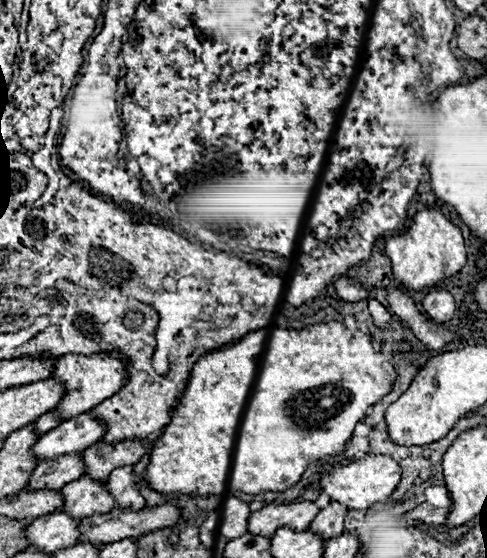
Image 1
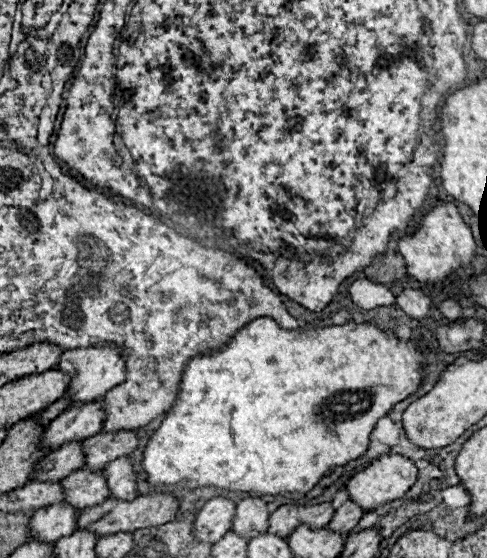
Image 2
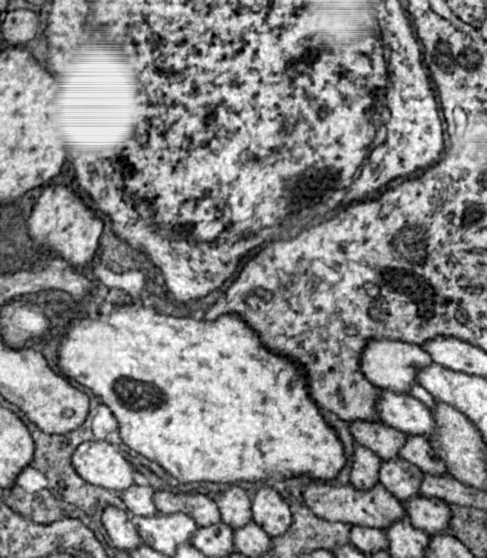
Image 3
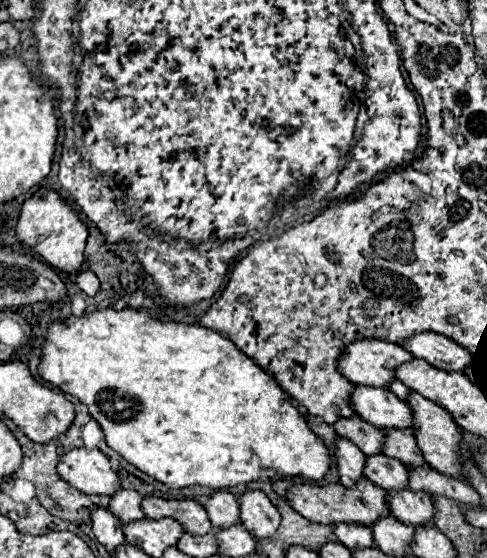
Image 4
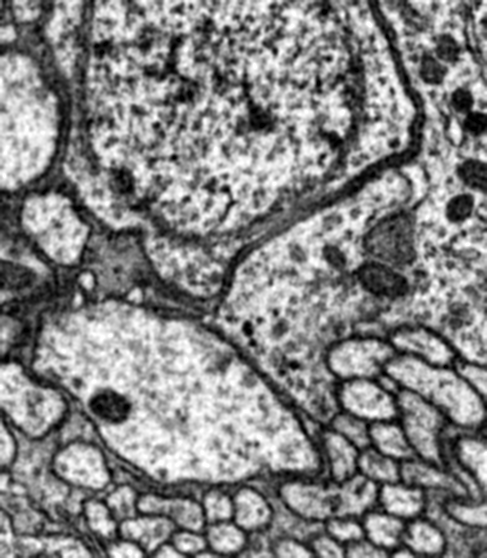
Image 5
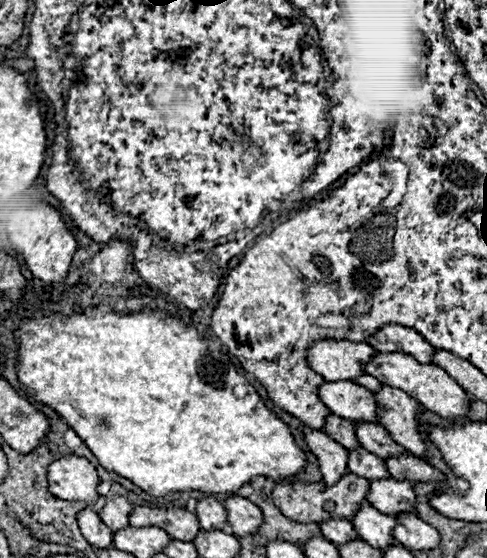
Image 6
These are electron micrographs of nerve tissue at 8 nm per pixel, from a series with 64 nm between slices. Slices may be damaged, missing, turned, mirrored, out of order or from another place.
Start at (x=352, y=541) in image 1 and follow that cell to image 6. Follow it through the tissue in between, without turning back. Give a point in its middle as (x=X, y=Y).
(x=97, y=533)

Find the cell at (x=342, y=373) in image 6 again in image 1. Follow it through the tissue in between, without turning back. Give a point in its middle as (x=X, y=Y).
(x=89, y=379)

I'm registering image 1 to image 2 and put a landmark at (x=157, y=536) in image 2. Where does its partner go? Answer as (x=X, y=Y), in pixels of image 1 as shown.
(x=170, y=540)

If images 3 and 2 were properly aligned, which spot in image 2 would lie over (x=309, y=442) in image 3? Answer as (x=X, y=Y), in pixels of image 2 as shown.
(x=185, y=446)

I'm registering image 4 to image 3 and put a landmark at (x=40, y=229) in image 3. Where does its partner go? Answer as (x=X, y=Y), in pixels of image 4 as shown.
(x=26, y=242)

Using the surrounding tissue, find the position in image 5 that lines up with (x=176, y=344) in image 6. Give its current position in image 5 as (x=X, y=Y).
(x=186, y=331)

